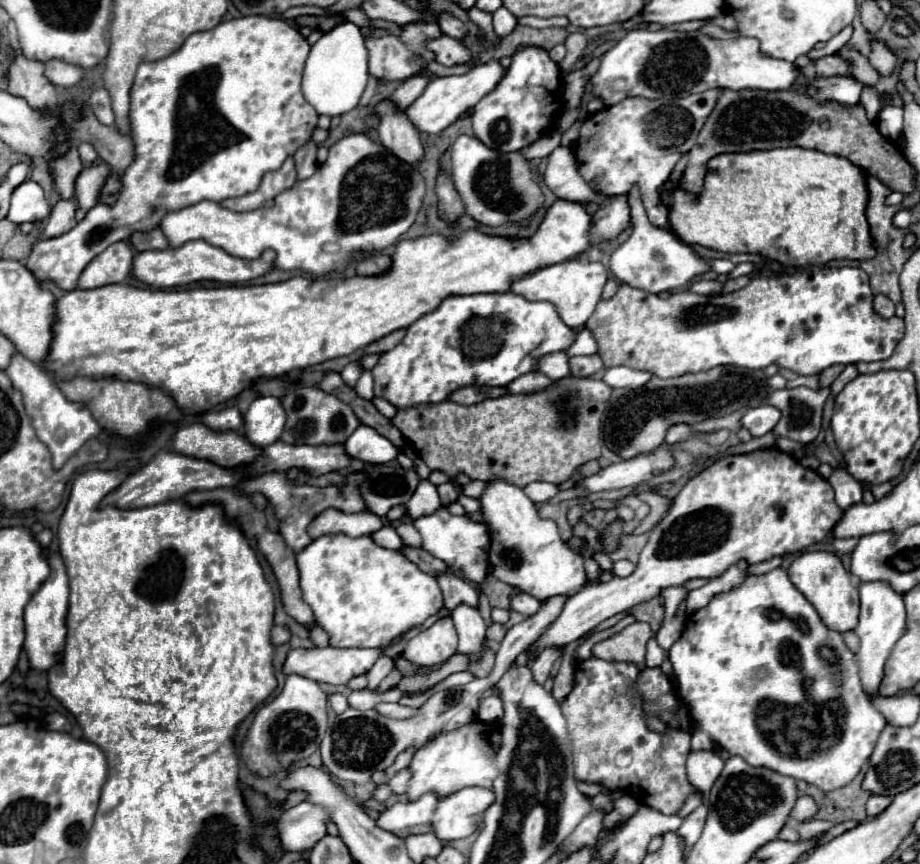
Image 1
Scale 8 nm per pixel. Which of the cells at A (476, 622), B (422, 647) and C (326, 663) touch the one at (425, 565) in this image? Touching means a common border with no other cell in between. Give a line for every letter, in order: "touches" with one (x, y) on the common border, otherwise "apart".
A: apart
B: apart
C: apart

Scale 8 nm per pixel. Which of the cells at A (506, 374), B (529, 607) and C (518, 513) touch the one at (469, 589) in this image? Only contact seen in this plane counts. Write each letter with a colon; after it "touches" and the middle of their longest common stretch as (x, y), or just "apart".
A: apart
B: apart
C: apart

